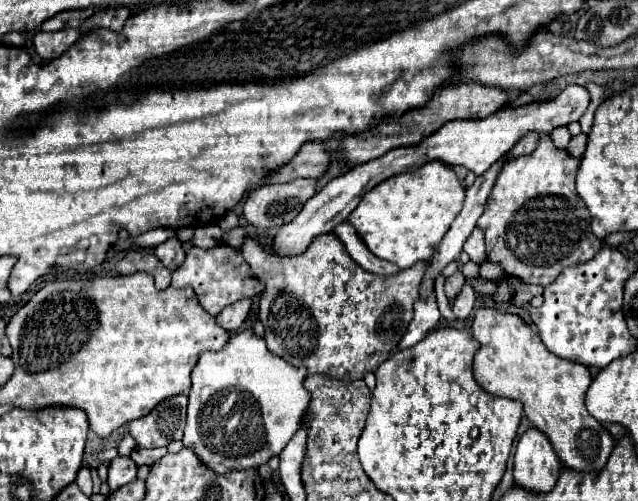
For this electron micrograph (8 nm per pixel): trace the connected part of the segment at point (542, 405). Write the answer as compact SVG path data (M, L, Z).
M476 309L472 337L480 343L480 351L474 357L478 385L496 397L522 401L528 421L548 437L562 467L600 473L614 449L614 437L586 411L584 397L592 383L590 369L578 361L548 353L538 333L512 313Z

